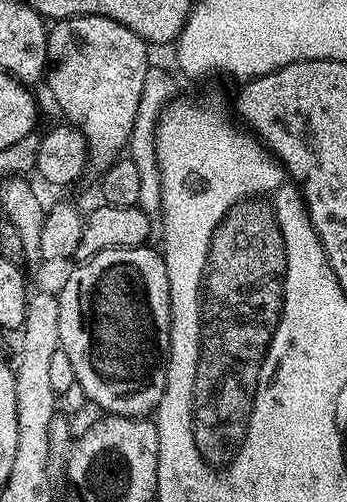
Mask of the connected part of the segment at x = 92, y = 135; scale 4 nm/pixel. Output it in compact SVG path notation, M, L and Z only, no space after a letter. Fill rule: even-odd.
M107 16L63 18L54 21L47 33L49 94L65 113L64 121L85 138L89 166L103 172L129 145L143 82L151 67L150 43Z

